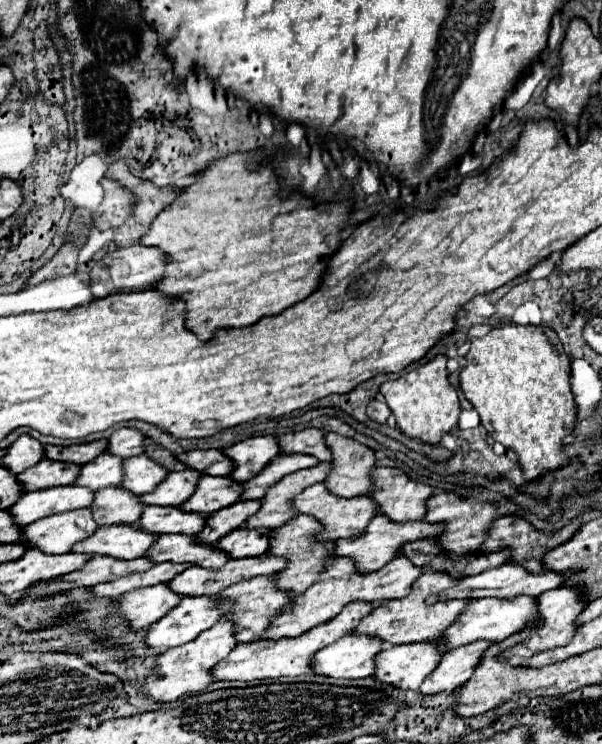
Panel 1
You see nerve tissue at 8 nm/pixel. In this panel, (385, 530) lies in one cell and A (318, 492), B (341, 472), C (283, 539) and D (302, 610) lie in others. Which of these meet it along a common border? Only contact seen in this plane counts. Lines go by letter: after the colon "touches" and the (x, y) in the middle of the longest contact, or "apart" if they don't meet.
A: touches (359, 532)
B: apart
C: touches (331, 549)
D: touches (360, 571)

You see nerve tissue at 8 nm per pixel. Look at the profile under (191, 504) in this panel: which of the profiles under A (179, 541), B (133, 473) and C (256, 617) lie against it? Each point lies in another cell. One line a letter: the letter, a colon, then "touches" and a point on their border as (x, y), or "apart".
A: apart
B: apart
C: apart

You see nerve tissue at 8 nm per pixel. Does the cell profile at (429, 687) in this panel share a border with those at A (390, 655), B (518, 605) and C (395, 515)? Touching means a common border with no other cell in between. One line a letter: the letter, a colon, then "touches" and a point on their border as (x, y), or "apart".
A: touches (431, 672)
B: touches (469, 643)
C: apart

